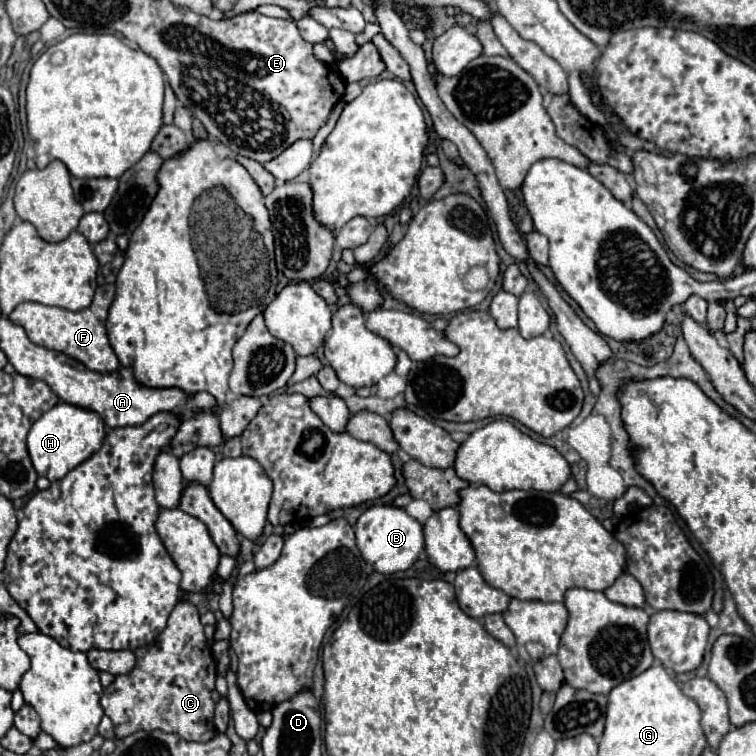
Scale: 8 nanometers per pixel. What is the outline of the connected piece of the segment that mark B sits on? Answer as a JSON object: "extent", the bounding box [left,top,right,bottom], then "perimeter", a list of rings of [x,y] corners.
{"extent":[355,504,425,574],"perimeter":[[[375,504],[367,508],[355,522],[355,536],[357,536],[357,548],[363,560],[369,562],[381,574],[393,574],[393,572],[411,568],[425,546],[423,526],[415,518],[411,518],[405,510],[395,506]]]}

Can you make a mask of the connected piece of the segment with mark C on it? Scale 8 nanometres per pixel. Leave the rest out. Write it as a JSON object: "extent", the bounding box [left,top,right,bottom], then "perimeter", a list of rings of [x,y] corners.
{"extent":[101,602,217,742],"perimeter":[[[179,602],[157,640],[135,650],[135,668],[129,674],[115,676],[103,690],[101,706],[113,720],[115,736],[125,738],[137,730],[163,730],[183,740],[209,742],[217,734],[213,724],[215,702],[211,698],[217,666],[211,654],[197,608],[189,602]]]}

